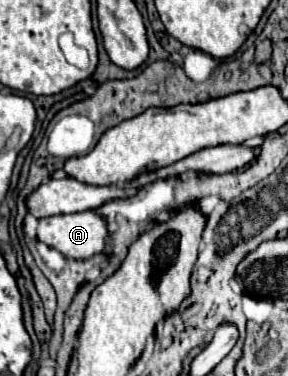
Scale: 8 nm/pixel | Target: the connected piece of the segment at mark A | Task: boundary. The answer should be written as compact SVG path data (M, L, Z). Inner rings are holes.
M86 210L76 214L40 218L36 236L46 246L60 250L60 254L66 258L82 260L104 250L108 228L100 214Z

